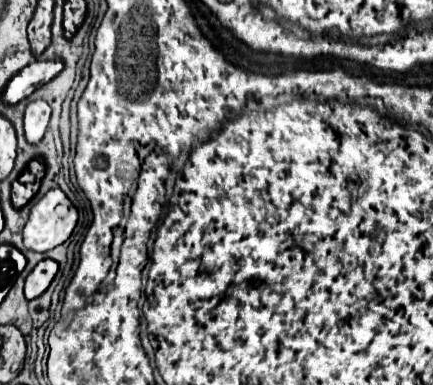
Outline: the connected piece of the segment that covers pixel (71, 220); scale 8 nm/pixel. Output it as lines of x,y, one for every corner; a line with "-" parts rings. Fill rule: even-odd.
56,187
50,189
30,211
24,227
24,245
32,251
46,253
62,245
78,223
78,211
66,193

